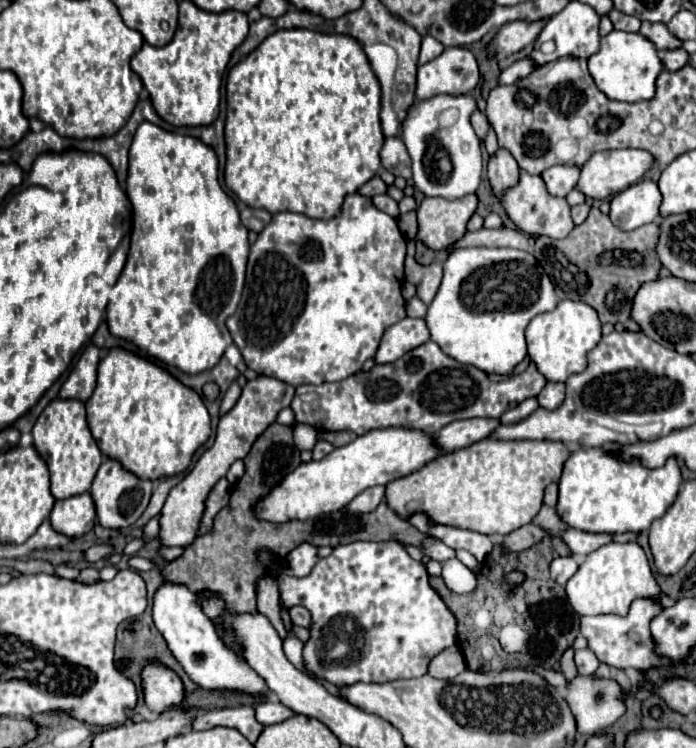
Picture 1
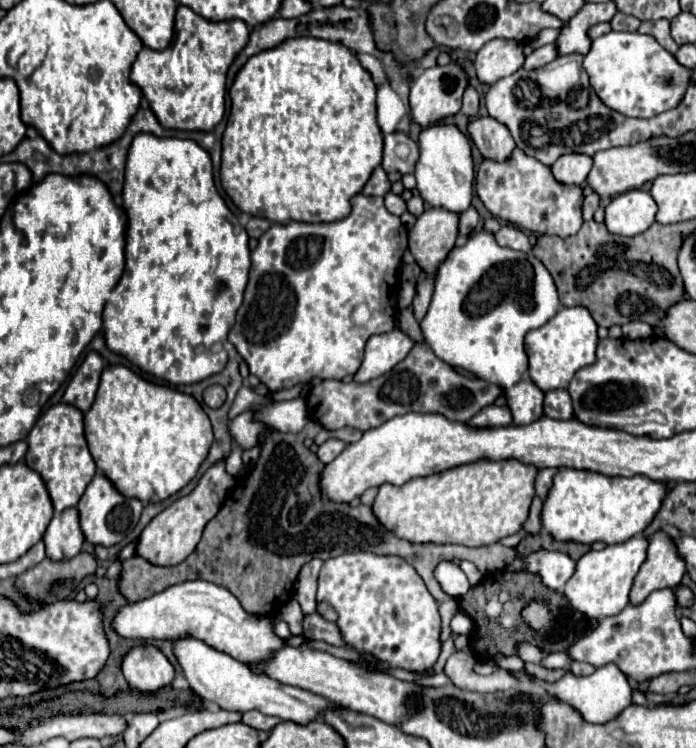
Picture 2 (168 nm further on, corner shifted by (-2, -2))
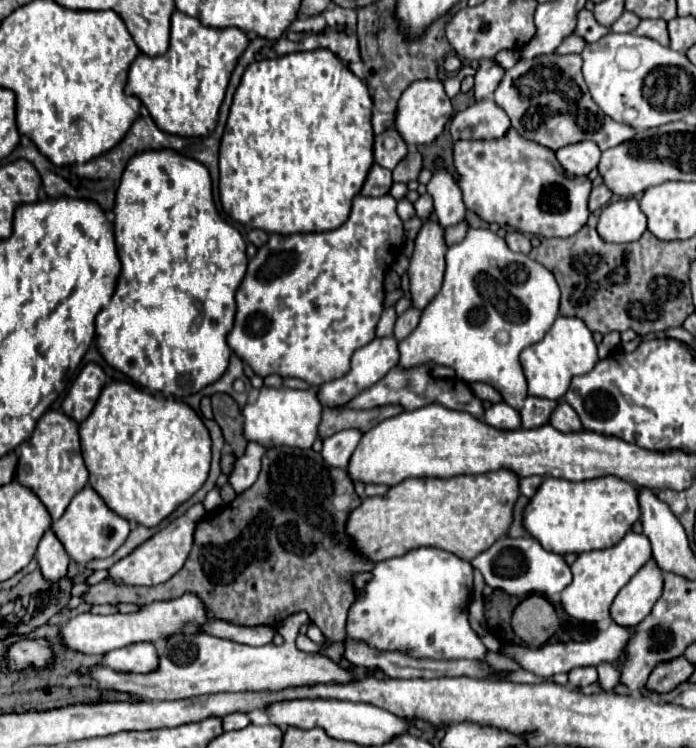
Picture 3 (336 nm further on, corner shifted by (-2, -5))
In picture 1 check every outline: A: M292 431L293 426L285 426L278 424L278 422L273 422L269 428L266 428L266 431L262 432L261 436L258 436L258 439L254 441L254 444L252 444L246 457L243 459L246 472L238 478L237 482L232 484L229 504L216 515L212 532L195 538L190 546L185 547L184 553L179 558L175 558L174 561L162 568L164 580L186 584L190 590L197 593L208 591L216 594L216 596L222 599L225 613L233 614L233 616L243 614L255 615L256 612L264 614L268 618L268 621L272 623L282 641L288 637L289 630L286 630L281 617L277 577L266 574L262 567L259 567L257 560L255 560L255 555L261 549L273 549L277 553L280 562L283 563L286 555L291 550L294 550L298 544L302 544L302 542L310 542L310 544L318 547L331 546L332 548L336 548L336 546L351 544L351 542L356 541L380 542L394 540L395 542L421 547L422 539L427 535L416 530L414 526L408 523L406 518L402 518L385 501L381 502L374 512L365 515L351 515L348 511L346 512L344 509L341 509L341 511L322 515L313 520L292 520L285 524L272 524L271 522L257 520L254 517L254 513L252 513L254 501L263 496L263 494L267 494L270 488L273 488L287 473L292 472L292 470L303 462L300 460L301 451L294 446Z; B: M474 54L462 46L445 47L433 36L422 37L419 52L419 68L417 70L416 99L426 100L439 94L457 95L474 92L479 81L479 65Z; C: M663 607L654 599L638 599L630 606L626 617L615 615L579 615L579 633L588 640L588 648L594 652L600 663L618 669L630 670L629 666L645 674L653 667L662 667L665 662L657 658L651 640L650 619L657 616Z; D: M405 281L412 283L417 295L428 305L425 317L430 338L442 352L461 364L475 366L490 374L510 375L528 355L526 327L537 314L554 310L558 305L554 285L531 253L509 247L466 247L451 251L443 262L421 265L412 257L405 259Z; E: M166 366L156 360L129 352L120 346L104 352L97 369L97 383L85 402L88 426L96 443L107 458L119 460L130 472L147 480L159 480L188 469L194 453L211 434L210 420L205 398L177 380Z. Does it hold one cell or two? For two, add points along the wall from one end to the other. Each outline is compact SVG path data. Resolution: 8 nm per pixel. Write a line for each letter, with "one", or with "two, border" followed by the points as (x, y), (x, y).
A: two, border (265, 574), (255, 582), (256, 611)
B: two, border (445, 47), (438, 55), (419, 65)
C: one
D: two, border (442, 264), (441, 282), (428, 305)
E: one

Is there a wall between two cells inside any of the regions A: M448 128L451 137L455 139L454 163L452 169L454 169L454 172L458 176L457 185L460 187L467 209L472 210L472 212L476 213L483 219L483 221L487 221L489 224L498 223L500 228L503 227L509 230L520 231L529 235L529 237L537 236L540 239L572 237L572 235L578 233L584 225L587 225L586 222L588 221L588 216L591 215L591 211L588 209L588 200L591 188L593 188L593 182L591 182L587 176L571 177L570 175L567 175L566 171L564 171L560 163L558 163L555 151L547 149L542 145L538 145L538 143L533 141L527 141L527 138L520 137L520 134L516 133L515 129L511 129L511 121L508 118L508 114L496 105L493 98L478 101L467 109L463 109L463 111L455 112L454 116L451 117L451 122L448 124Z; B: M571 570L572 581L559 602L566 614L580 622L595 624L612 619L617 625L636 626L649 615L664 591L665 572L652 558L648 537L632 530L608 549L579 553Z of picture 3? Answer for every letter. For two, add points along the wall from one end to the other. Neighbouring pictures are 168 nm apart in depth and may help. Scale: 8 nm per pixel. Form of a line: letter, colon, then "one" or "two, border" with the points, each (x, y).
A: two, border (510, 127), (499, 138), (490, 140), (460, 139), (455, 142)
B: two, border (651, 558), (615, 594), (609, 607), (611, 618)

